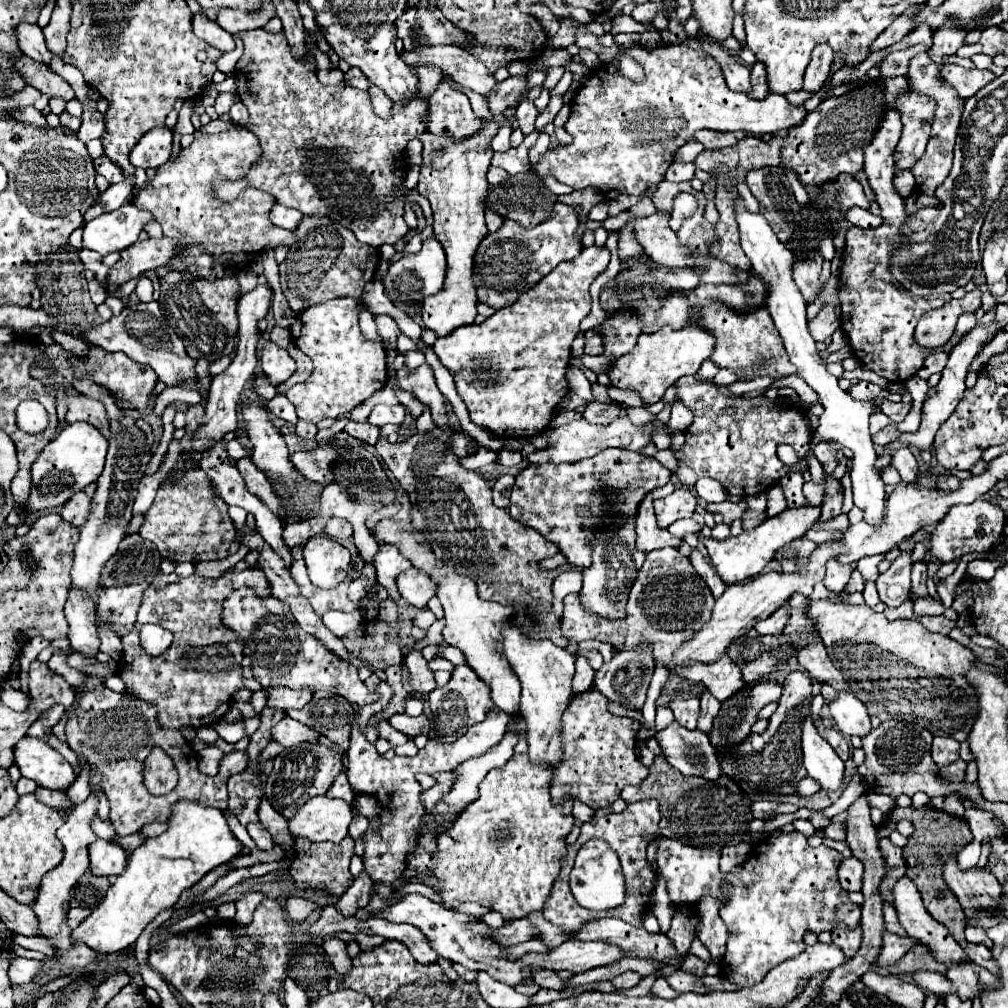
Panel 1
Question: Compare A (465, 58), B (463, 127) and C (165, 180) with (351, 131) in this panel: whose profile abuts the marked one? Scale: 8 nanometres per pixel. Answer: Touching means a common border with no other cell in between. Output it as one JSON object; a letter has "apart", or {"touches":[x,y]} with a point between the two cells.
{"A":{"touches":[428,64]},"B":{"touches":[428,102]},"C":{"touches":[240,194]}}

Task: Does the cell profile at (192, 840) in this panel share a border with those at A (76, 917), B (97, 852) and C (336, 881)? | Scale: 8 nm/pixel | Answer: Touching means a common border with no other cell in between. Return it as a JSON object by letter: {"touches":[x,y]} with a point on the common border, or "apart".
{"A":{"touches":[83,921]},"B":{"touches":[125,865]},"C":"apart"}

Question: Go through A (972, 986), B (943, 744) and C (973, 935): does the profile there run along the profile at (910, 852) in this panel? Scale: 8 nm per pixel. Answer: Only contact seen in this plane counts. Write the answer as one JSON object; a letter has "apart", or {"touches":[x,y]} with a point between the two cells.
{"A":{"touches":[982,966]},"B":"apart","C":{"touches":[975,943]}}

